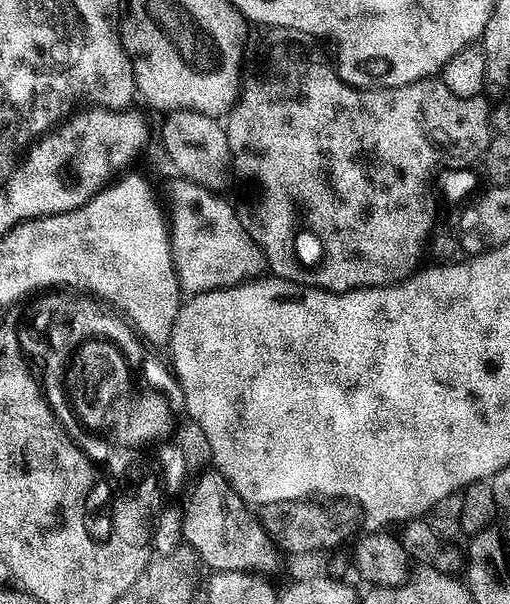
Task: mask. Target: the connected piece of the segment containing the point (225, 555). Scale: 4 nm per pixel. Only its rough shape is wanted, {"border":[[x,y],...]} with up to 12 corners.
{"border":[[217,470],[182,505],[186,547],[215,572],[267,574],[268,529]]}

